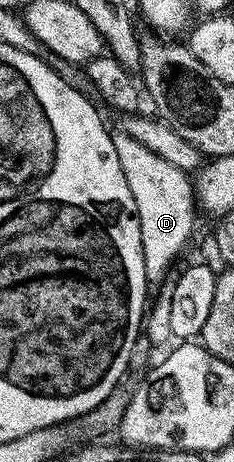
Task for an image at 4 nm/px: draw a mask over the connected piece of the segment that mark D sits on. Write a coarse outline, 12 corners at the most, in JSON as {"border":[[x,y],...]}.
{"border":[[112,133],[133,192],[148,283],[159,284],[195,230],[184,171]]}

